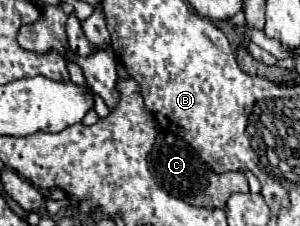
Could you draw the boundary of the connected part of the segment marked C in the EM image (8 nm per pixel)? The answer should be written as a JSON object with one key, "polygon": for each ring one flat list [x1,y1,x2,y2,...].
{"polygon":[[160,133,156,137,156,143,150,153,150,163,156,175,156,181,162,189,166,189,170,195,196,205,196,207,218,207,222,209,232,193,246,193,248,191,248,181,244,173,240,171,230,171,230,173,214,173,194,151,188,143,178,139,176,135,170,133]]}

